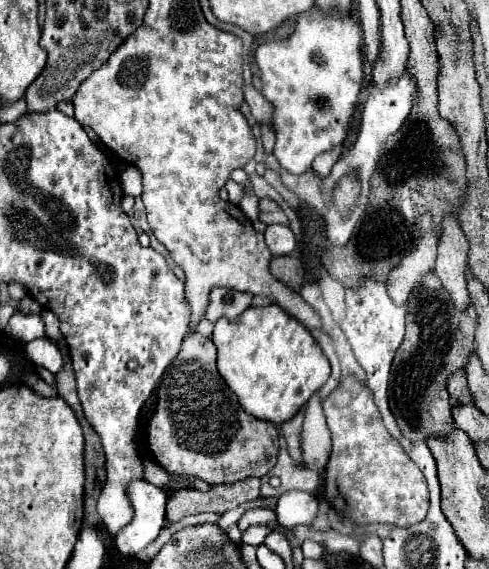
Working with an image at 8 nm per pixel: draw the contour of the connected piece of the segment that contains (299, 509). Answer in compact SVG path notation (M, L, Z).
M287 491L279 497L277 503L277 519L285 527L293 527L299 523L311 523L319 515L319 499L303 493L303 491Z

